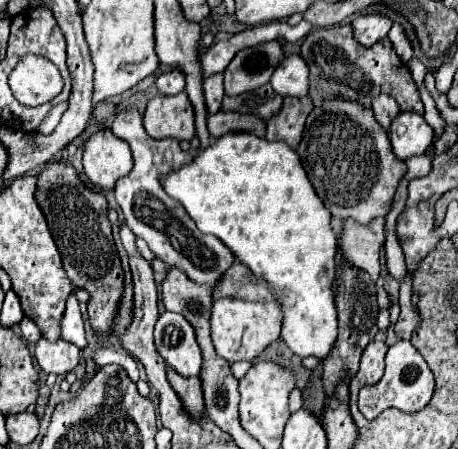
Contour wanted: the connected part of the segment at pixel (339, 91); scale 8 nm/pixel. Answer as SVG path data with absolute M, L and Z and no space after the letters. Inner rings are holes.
M350 24L318 28L302 40L302 54L310 68L310 96L314 100L314 106L322 106L328 100L342 98L362 102L364 108L370 108L376 96L388 94L398 102L400 112L424 114L420 90L412 80L406 62L398 58L388 38L378 40L374 46L366 48L354 38L354 30Z

